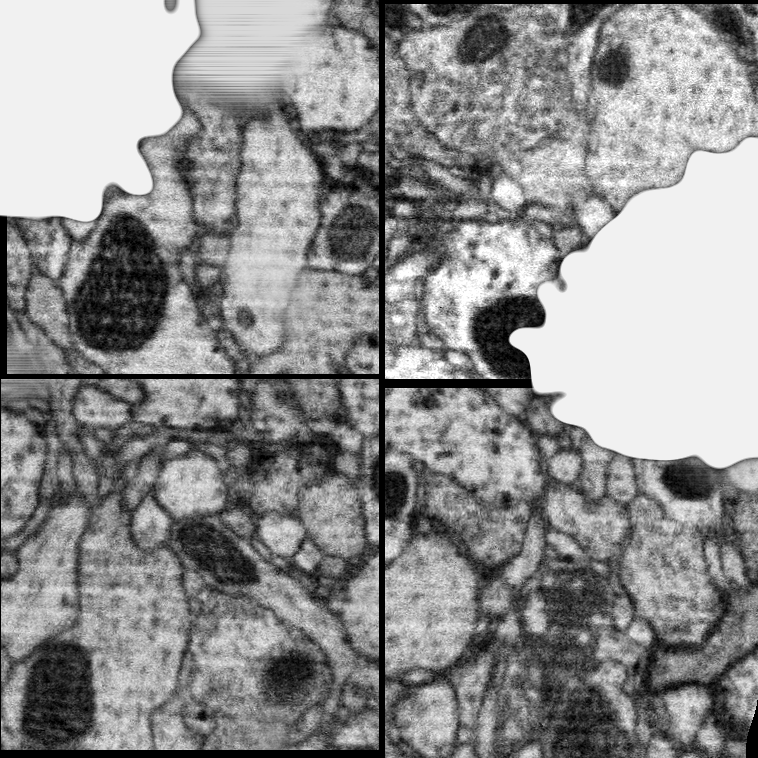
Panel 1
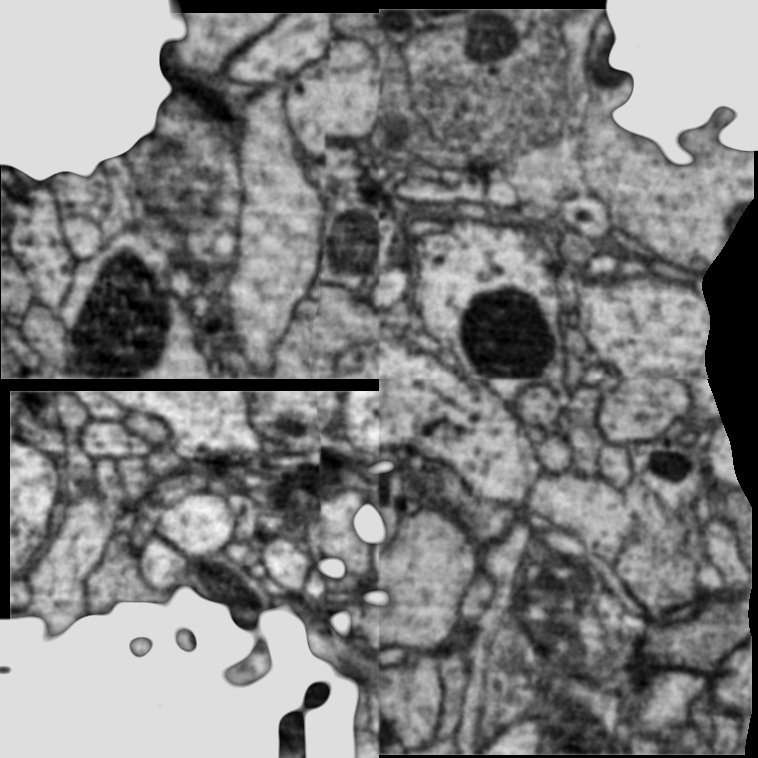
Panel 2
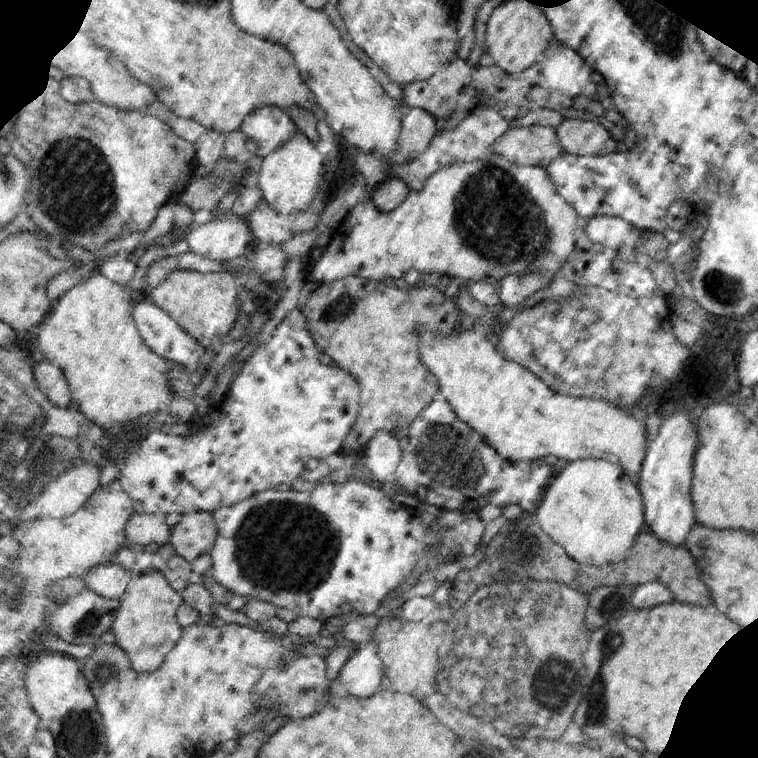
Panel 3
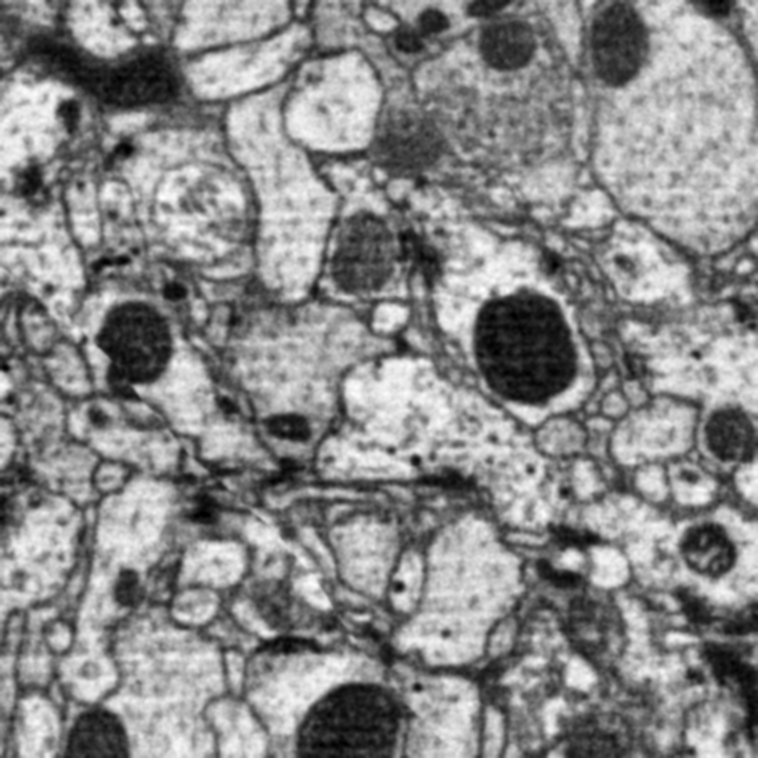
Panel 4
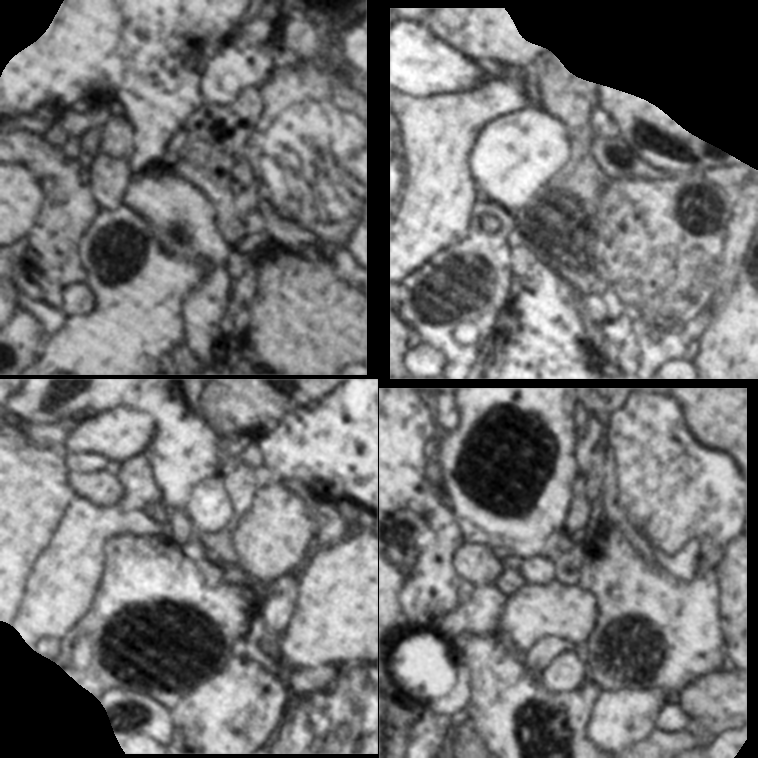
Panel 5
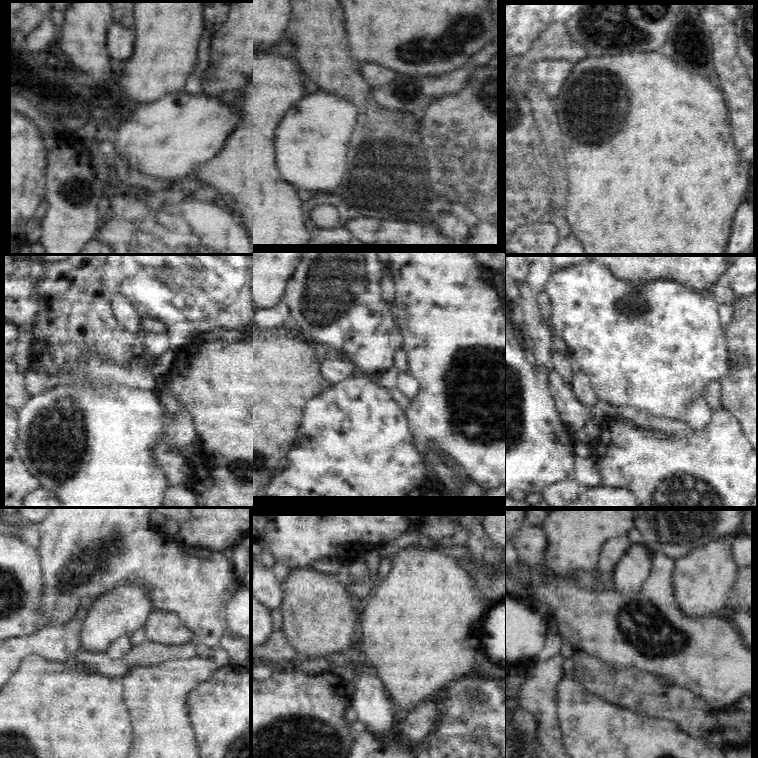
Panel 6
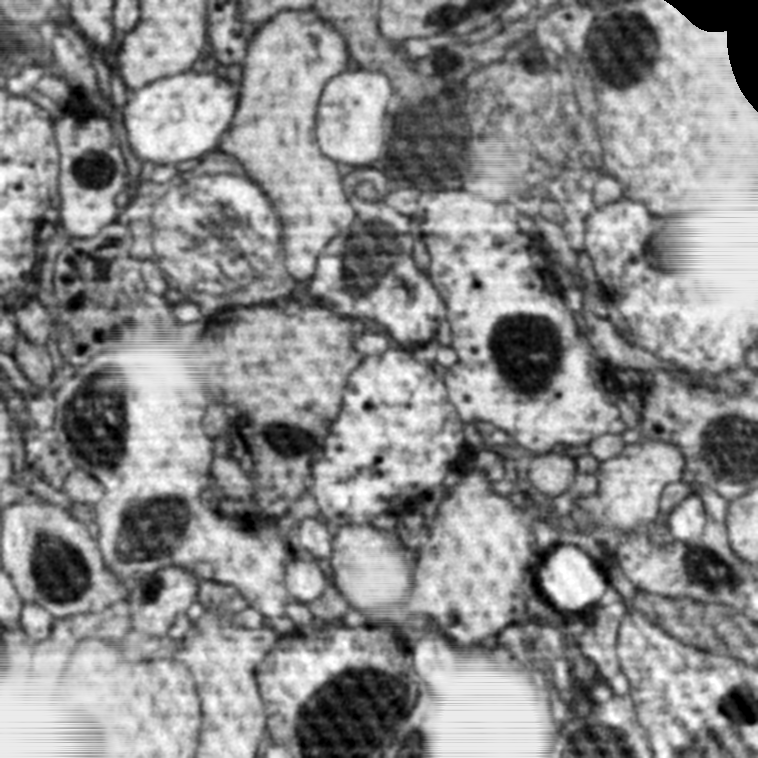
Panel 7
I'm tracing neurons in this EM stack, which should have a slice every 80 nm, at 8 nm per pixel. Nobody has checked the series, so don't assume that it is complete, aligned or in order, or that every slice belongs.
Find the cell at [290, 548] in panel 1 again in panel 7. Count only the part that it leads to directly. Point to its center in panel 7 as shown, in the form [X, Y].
[305, 579]

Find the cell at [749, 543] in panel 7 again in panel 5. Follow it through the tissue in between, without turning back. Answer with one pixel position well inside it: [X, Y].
[624, 717]

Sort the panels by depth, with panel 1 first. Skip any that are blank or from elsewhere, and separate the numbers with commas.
1, 2, 3, 4, 5, 6, 7

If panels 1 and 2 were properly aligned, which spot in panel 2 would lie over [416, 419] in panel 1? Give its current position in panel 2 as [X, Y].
[408, 401]

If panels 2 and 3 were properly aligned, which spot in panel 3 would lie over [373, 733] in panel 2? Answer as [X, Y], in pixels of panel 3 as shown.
[8, 233]

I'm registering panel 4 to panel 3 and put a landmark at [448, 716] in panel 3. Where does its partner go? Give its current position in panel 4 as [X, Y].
[583, 119]

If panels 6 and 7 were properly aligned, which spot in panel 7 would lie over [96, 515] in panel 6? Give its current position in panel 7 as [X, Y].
[149, 489]

